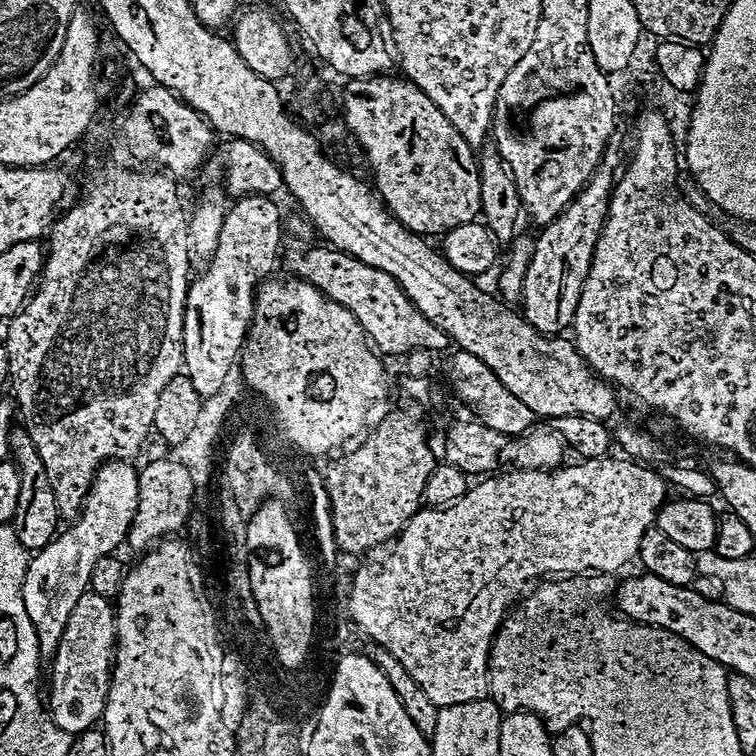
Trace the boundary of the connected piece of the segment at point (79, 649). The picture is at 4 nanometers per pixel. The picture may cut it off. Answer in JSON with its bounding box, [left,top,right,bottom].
[46,590,115,734]

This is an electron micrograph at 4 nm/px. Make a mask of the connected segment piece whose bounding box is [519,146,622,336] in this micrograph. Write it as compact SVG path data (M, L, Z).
M609 146L588 185L568 203L557 220L552 220L539 229L540 237L535 237L535 248L519 299L524 302L524 319L546 336L567 333L572 327L578 298L592 265L604 219L608 217L608 200L612 197L621 168L622 156L620 160L619 150L616 146Z

